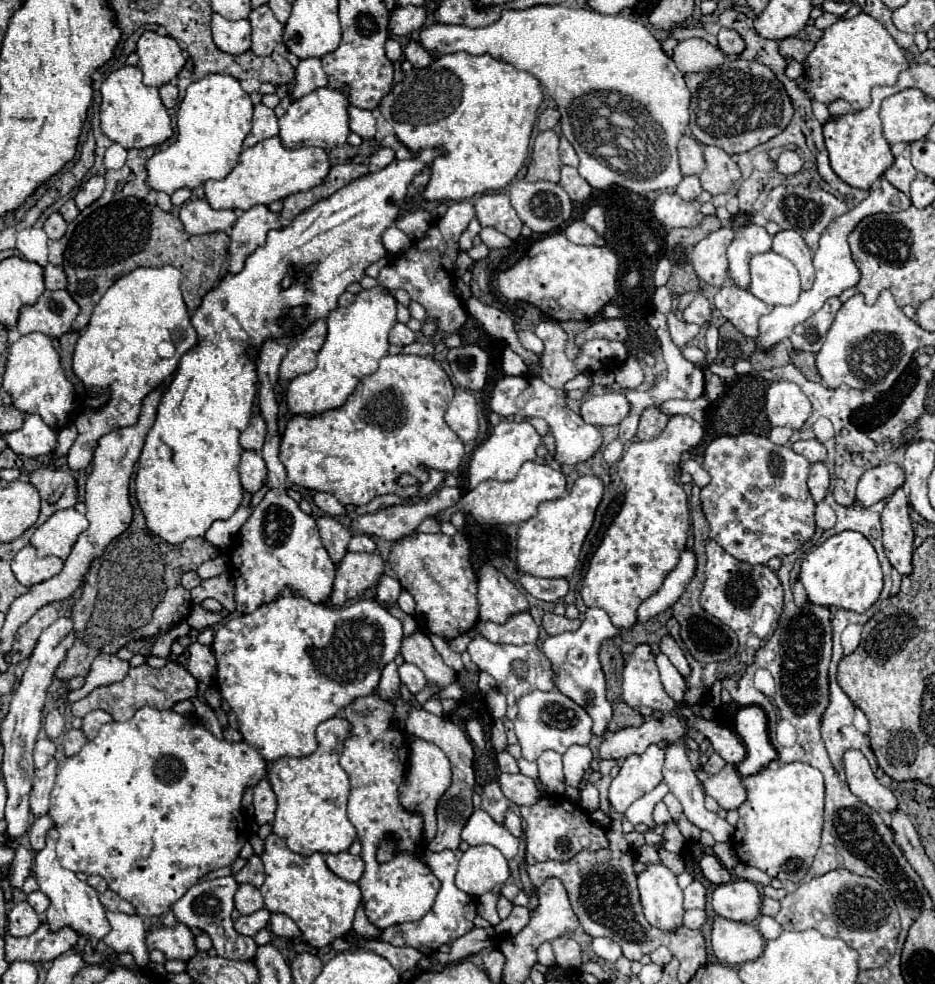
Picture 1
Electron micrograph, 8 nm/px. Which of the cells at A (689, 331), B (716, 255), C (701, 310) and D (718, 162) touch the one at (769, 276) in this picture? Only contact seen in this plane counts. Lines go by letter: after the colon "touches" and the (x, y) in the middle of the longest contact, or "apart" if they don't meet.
A: apart
B: apart
C: apart
D: apart

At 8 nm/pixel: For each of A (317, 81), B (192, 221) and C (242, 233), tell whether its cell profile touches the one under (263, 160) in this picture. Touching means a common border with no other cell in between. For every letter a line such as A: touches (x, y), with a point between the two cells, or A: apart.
A: apart
B: touches (218, 209)
C: touches (253, 206)

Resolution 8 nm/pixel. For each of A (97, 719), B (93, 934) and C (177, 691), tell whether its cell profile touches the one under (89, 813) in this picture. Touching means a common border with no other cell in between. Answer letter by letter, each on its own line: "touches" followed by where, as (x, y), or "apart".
A: touches (99, 730)
B: touches (56, 839)
C: touches (138, 709)

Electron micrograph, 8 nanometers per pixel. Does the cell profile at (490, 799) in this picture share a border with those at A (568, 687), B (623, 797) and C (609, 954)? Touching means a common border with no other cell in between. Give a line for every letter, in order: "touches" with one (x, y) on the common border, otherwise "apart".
A: apart
B: apart
C: apart

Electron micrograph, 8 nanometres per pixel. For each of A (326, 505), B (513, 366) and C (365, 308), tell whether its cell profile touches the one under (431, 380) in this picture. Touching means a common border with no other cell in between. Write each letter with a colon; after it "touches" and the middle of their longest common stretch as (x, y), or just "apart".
A: touches (331, 495)
B: apart
C: touches (347, 396)

